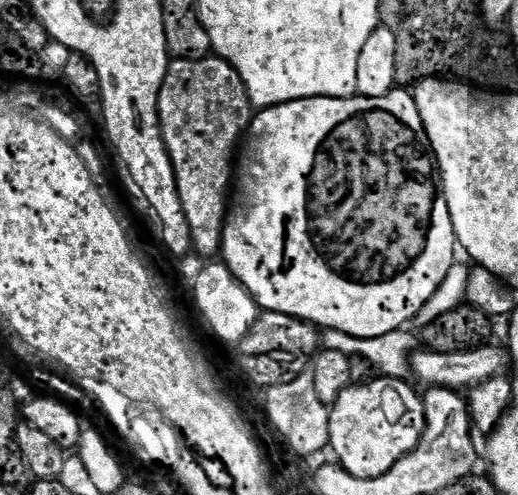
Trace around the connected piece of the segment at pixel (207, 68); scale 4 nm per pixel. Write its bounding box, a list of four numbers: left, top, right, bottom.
[158,58,252,260]

